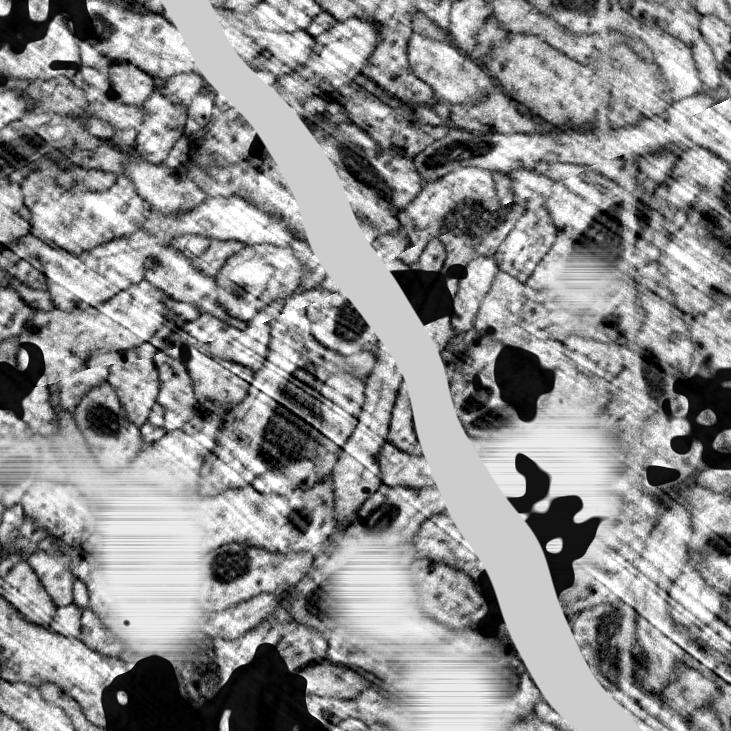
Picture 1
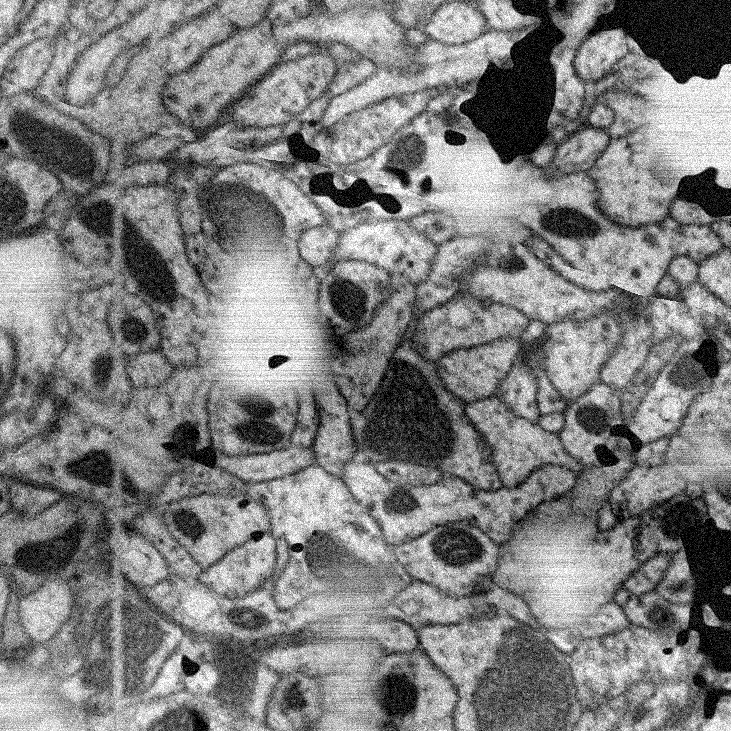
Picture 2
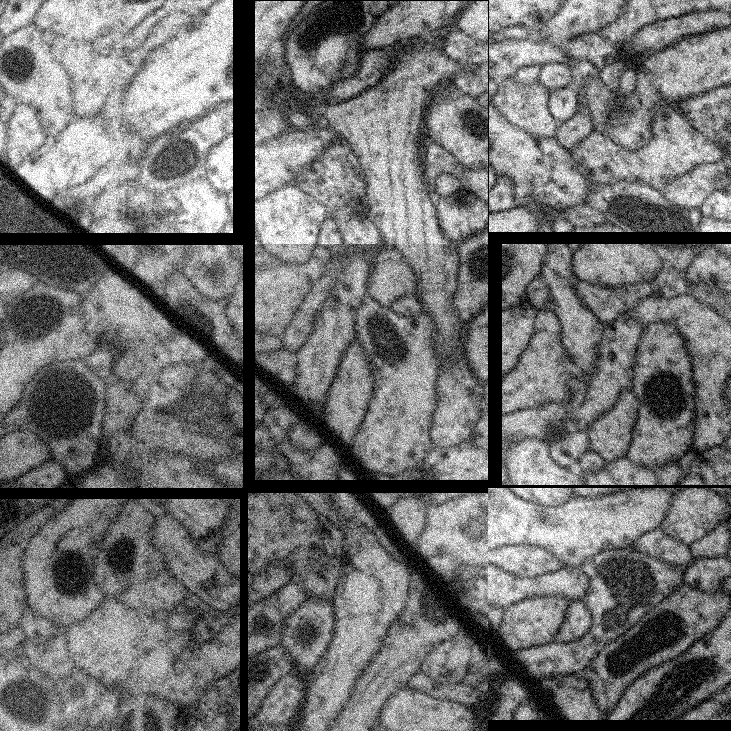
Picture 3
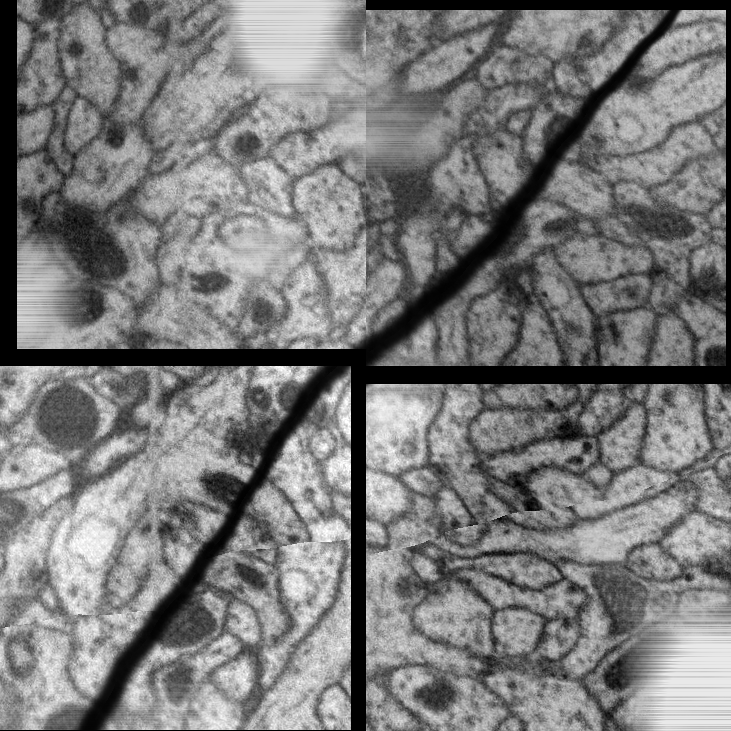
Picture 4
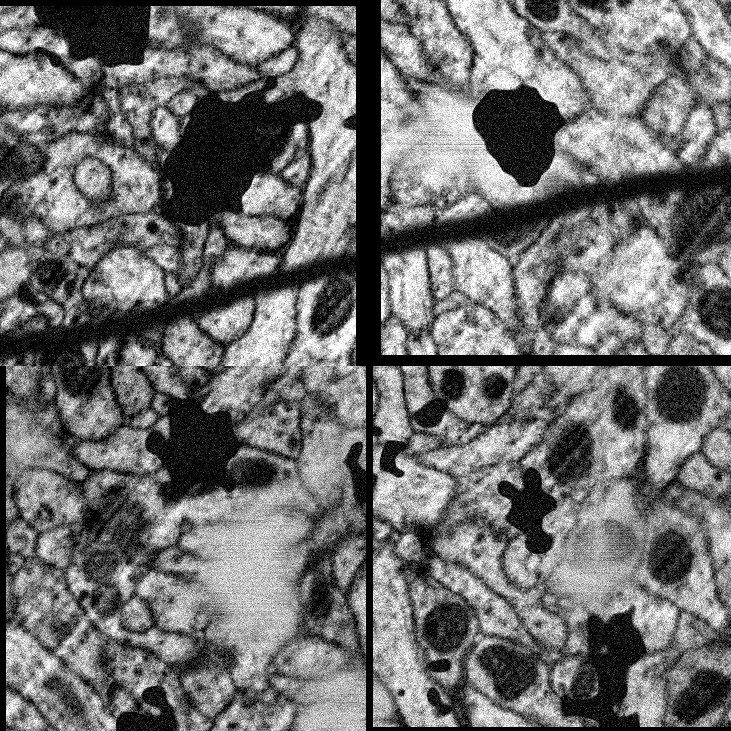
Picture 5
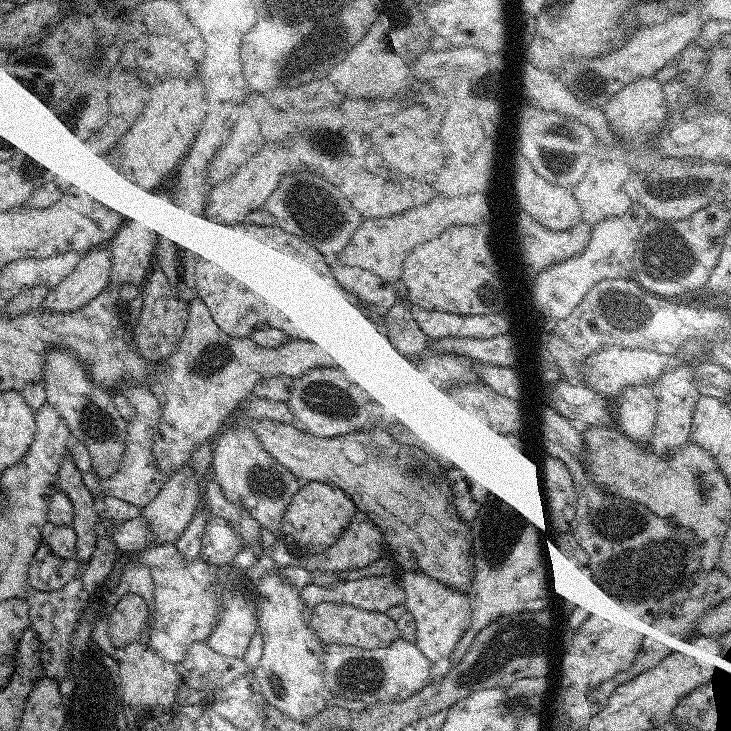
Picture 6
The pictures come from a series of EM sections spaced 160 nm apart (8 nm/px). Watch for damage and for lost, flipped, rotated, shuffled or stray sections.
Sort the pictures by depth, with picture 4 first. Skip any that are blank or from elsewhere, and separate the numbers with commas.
4, 3, 5, 6, 1, 2

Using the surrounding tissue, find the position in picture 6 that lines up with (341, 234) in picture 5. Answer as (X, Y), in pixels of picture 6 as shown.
(205, 387)

